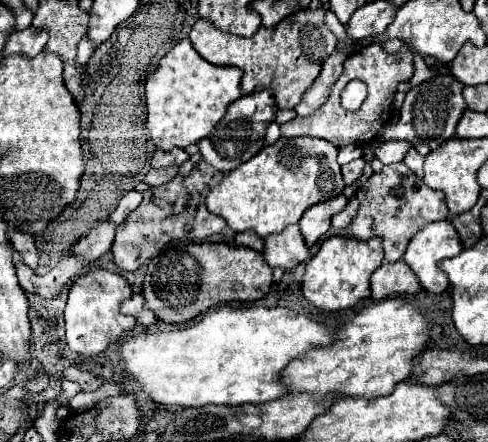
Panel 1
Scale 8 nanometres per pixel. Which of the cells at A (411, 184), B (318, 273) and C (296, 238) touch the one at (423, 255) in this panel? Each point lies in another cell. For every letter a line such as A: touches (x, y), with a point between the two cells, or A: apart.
A: touches (420, 231)
B: apart
C: apart

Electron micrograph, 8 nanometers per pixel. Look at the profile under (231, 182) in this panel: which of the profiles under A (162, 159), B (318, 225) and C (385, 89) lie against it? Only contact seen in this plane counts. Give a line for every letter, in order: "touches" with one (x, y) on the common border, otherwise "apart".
A: apart
B: touches (318, 203)
C: touches (312, 136)

